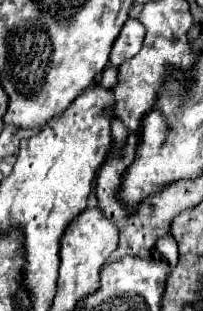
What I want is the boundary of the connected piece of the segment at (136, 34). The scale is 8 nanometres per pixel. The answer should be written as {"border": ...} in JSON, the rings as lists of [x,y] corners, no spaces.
{"border":[[[129,18],[117,36],[111,50],[111,64],[119,66],[125,60],[131,60],[141,50],[141,40],[145,38],[145,26],[139,20]]]}

